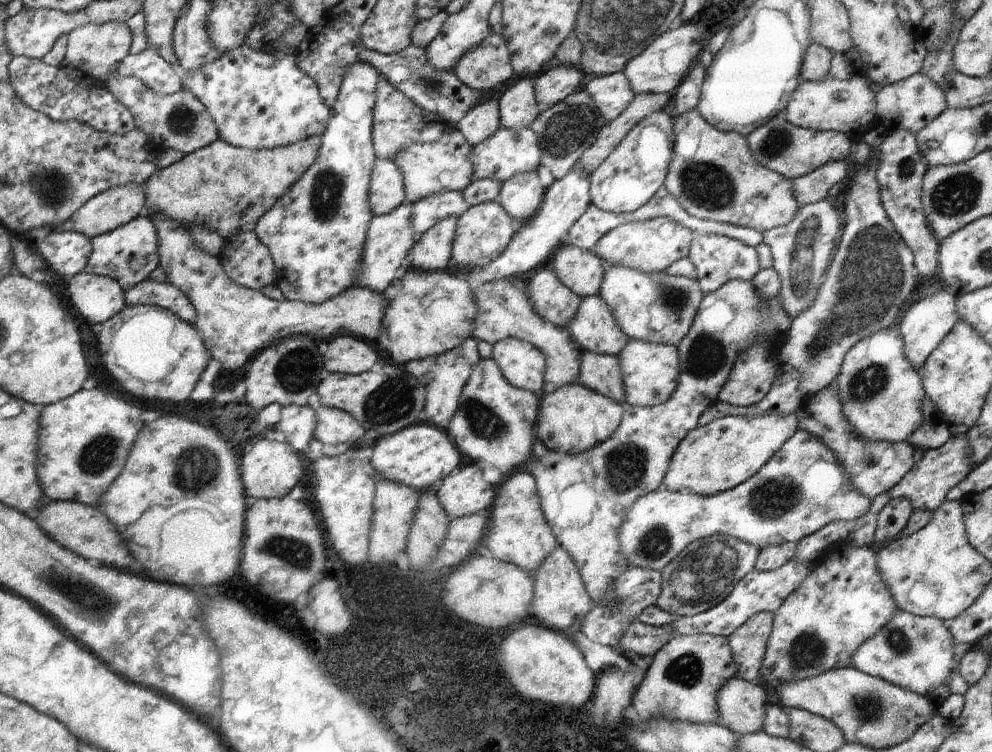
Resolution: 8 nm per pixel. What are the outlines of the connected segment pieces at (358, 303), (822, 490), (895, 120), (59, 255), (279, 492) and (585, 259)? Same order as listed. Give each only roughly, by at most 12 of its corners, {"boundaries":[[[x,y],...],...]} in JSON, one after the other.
{"boundaries":[[[145,210],[159,266],[222,369],[289,336],[383,343],[384,295],[322,304],[232,282],[182,223]],[[797,430],[754,476],[712,496],[637,498],[628,567],[661,571],[722,534],[760,550],[852,524],[872,501]],[[916,73],[884,85],[876,118],[920,132],[949,106],[940,83]],[[52,231],[37,251],[62,276],[87,267],[91,238]],[[278,435],[252,444],[239,464],[250,500],[287,496],[304,474]],[[560,245],[549,265],[580,298],[596,296],[603,260]]]}

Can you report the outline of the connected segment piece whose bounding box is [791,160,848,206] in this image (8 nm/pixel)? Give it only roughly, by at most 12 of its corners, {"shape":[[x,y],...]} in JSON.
{"shape":[[828,162],[791,180],[800,206],[824,200],[842,182],[848,164]]}

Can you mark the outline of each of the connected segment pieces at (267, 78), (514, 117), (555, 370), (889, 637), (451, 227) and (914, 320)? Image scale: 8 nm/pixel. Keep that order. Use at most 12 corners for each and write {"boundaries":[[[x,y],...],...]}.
{"boundaries":[[[242,45],[184,74],[224,140],[322,136],[330,109],[296,55]],[[533,78],[498,95],[500,126],[529,127],[539,115]],[[512,280],[472,294],[472,337],[514,337],[546,358],[544,393],[578,384],[582,348]],[[898,609],[854,667],[920,696],[974,648],[943,620]],[[448,216],[419,235],[407,265],[446,271],[457,224]],[[953,293],[916,301],[898,329],[915,369],[960,319]]]}

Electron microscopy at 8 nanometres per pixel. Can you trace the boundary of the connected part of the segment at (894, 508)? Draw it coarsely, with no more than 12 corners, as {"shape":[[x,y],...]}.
{"shape":[[892,498],[878,514],[871,547],[899,537],[913,513],[908,498]]}

